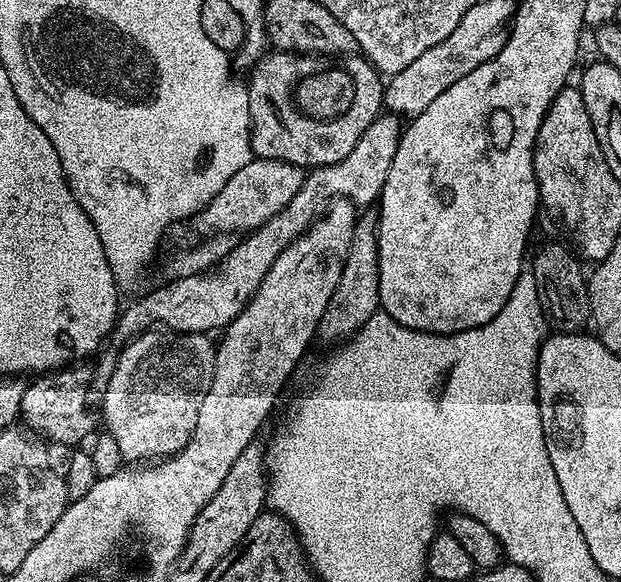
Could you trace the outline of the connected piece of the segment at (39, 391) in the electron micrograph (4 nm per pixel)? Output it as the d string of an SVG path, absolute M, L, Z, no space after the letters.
M73 363L62 369L53 369L37 376L33 380L36 382L33 385L31 382L25 388L19 420L25 421L23 424L33 434L49 442L65 441L68 445L76 445L84 440L87 442L93 436L98 421L92 418L92 409L88 406L88 388L93 388L94 373L86 366L84 363Z

